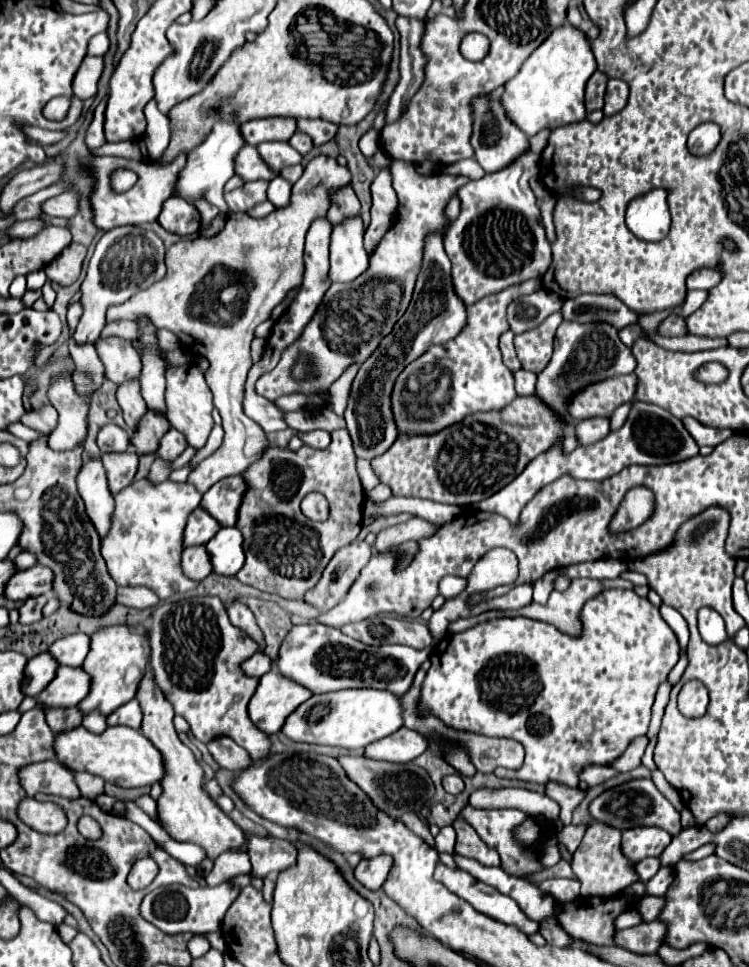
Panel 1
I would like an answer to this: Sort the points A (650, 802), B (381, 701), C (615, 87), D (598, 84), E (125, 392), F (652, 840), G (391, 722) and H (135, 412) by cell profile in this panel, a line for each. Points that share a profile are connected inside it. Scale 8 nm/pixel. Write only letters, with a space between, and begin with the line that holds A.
A
B G
C
D
E H
F

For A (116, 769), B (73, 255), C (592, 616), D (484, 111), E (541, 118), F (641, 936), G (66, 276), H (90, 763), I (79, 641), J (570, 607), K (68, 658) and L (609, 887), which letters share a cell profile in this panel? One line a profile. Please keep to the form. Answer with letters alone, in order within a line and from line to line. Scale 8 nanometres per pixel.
A H
B G
C
D
E
F
I K
J
L

